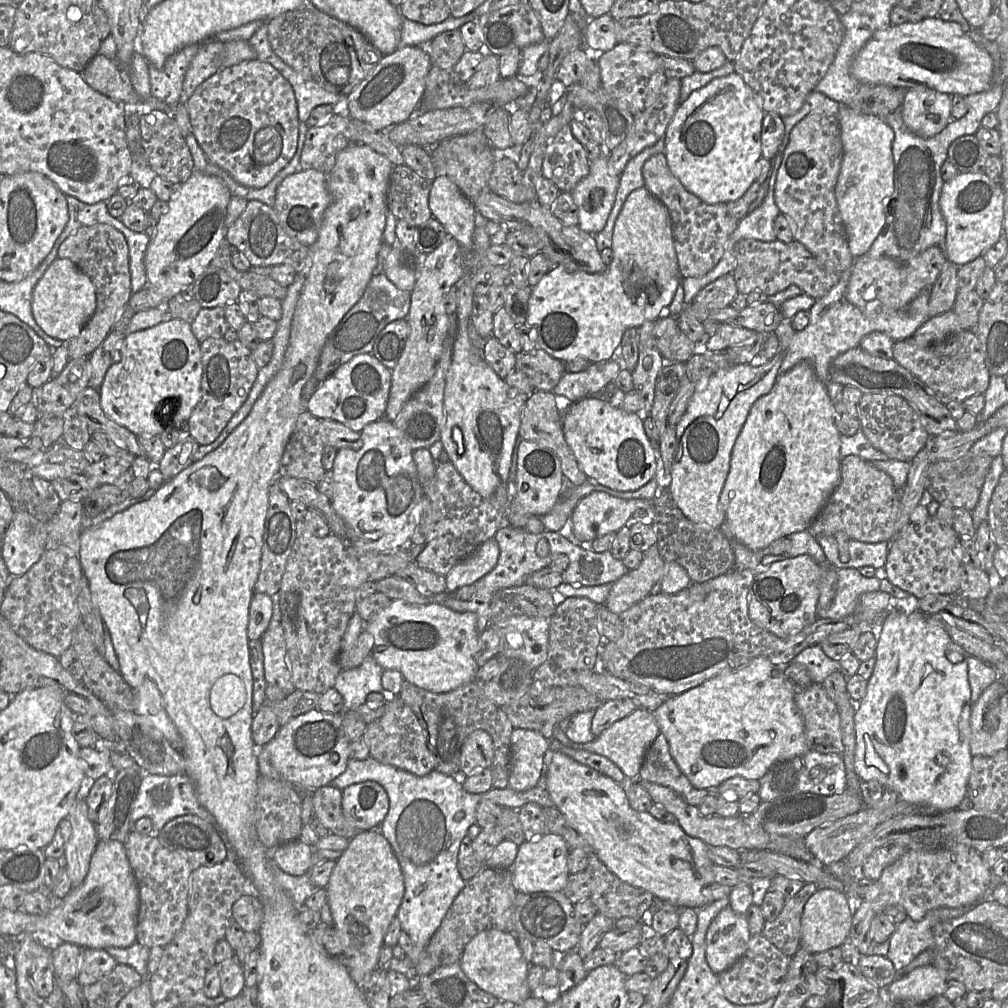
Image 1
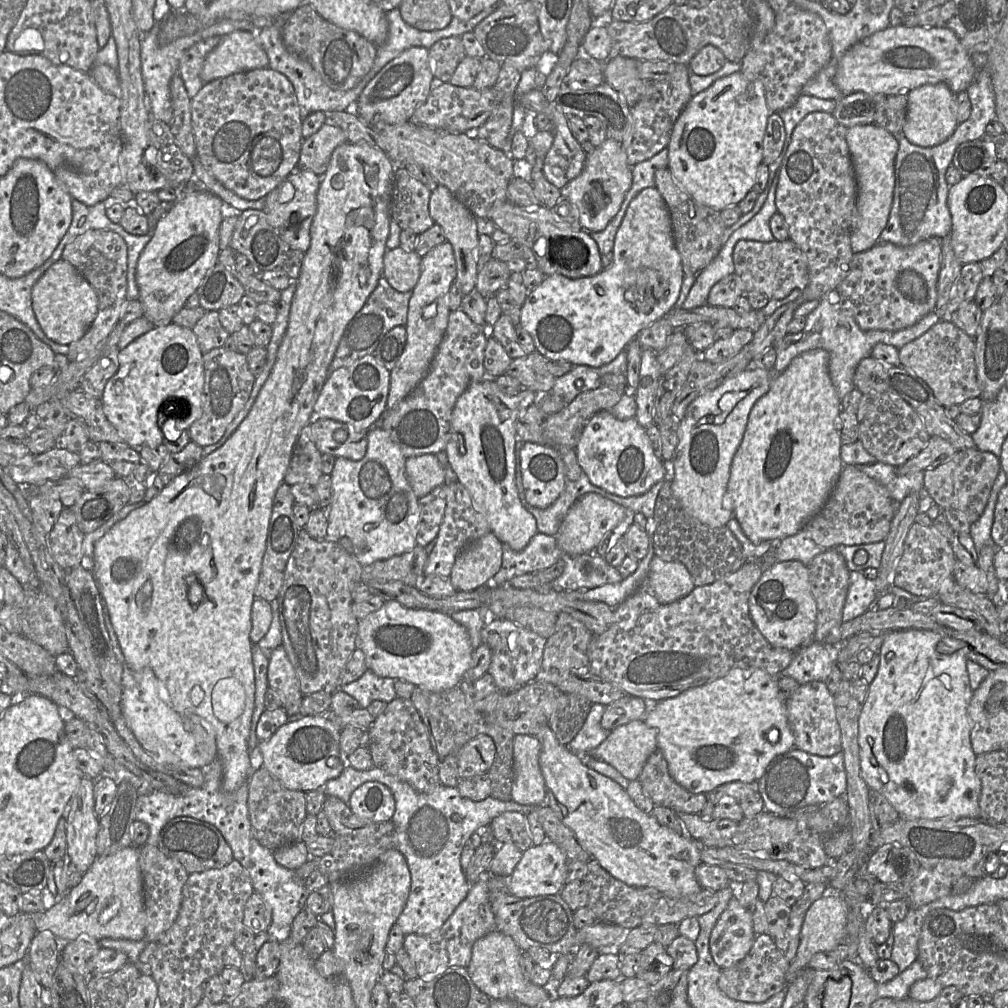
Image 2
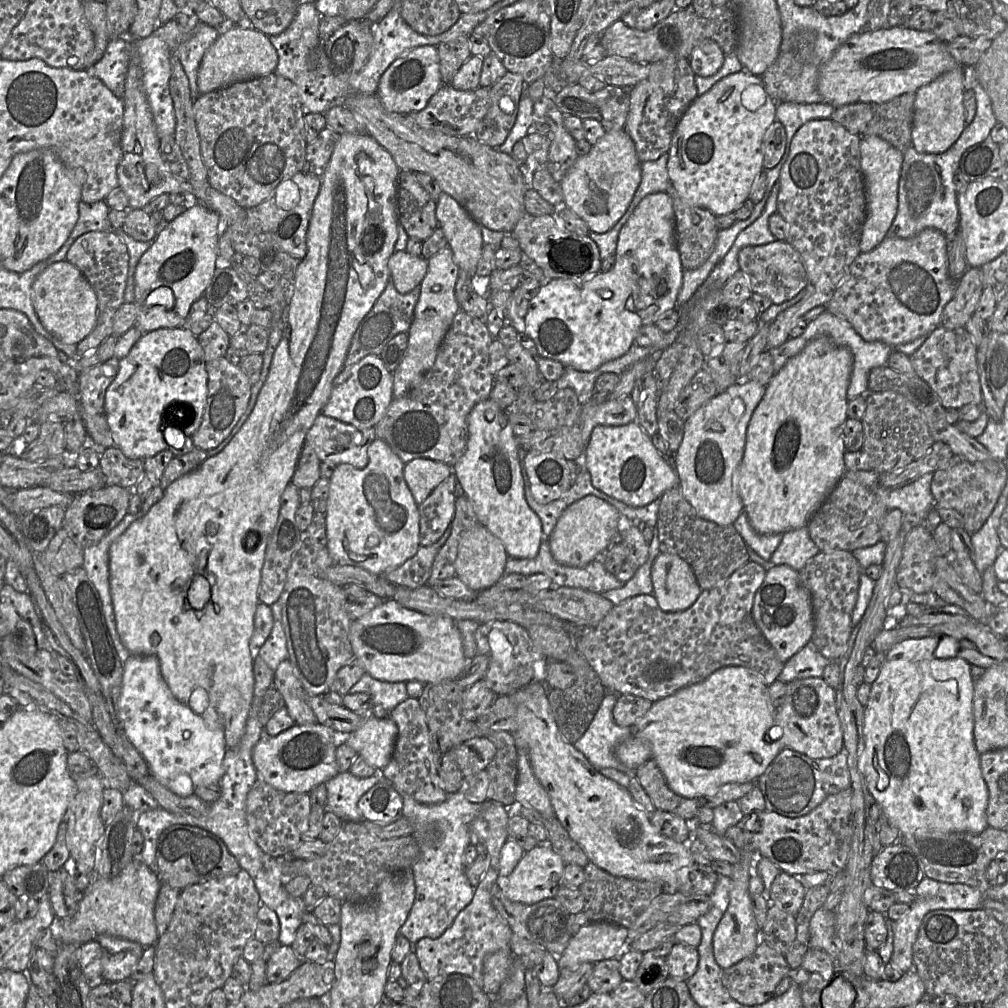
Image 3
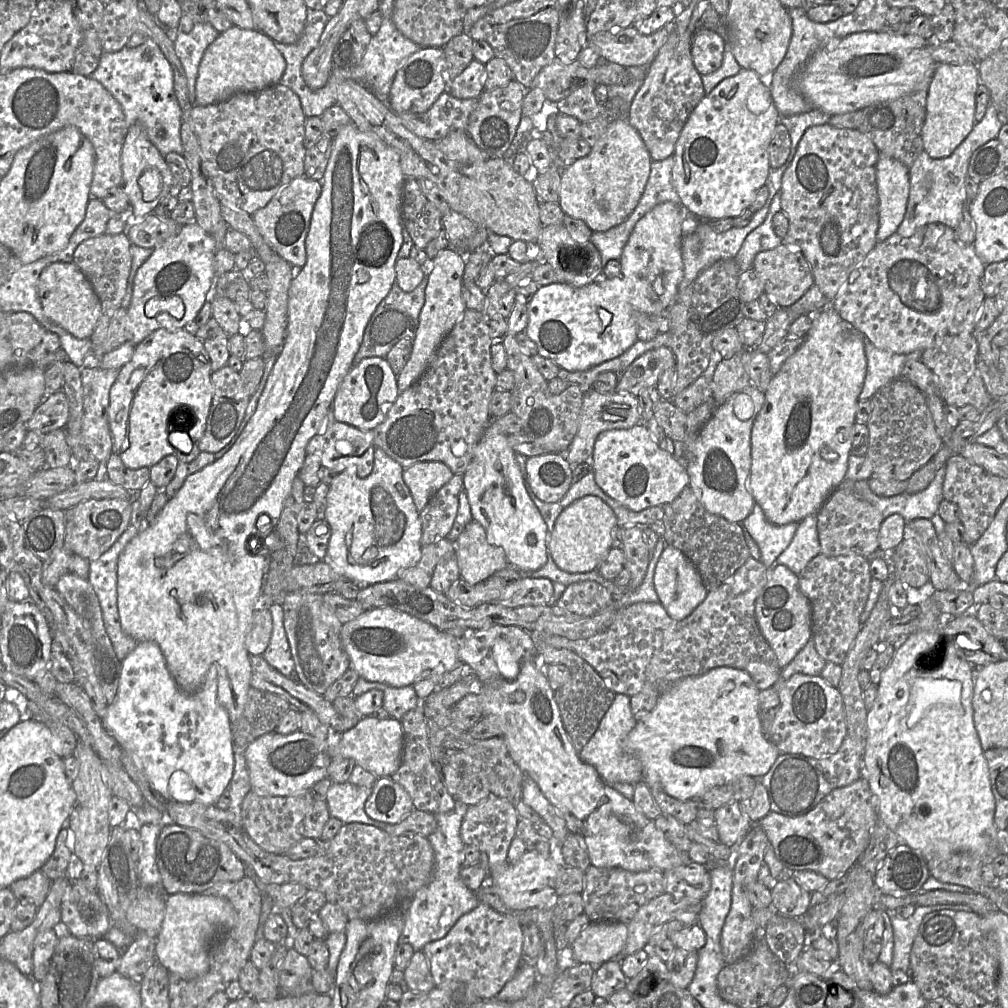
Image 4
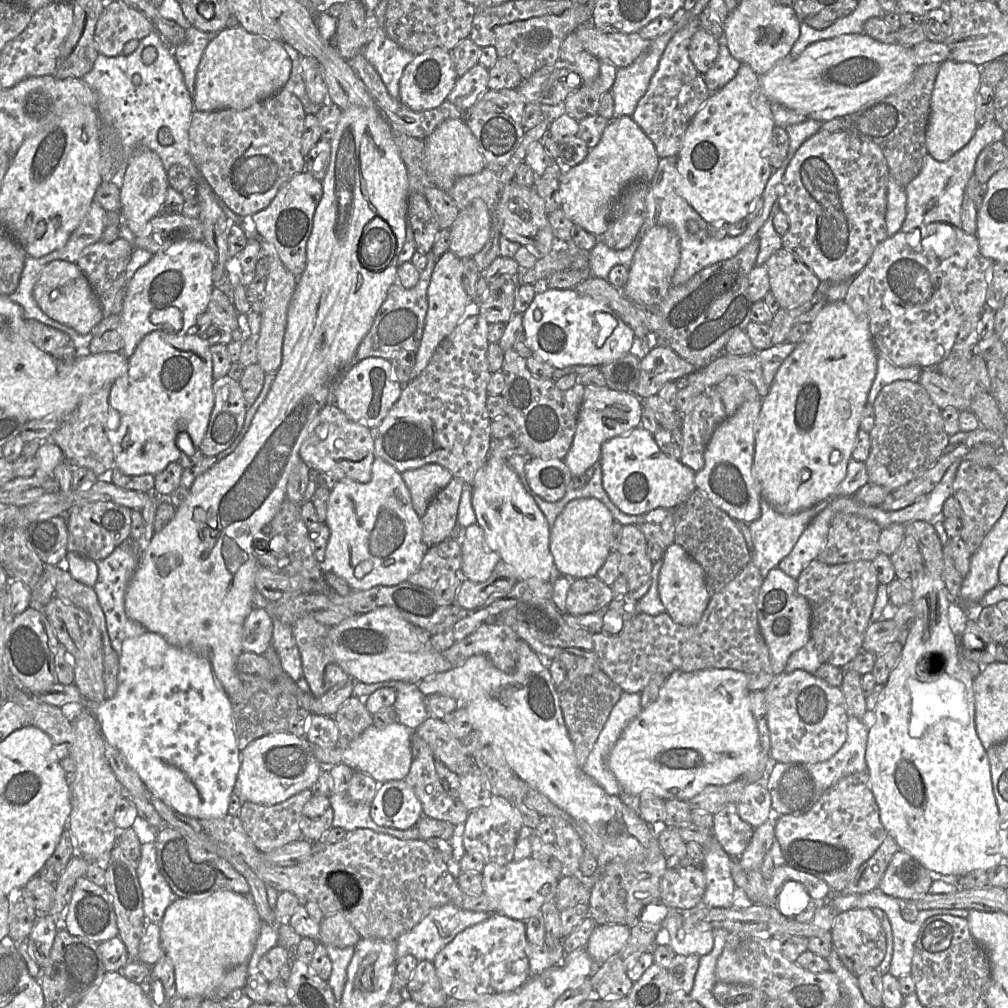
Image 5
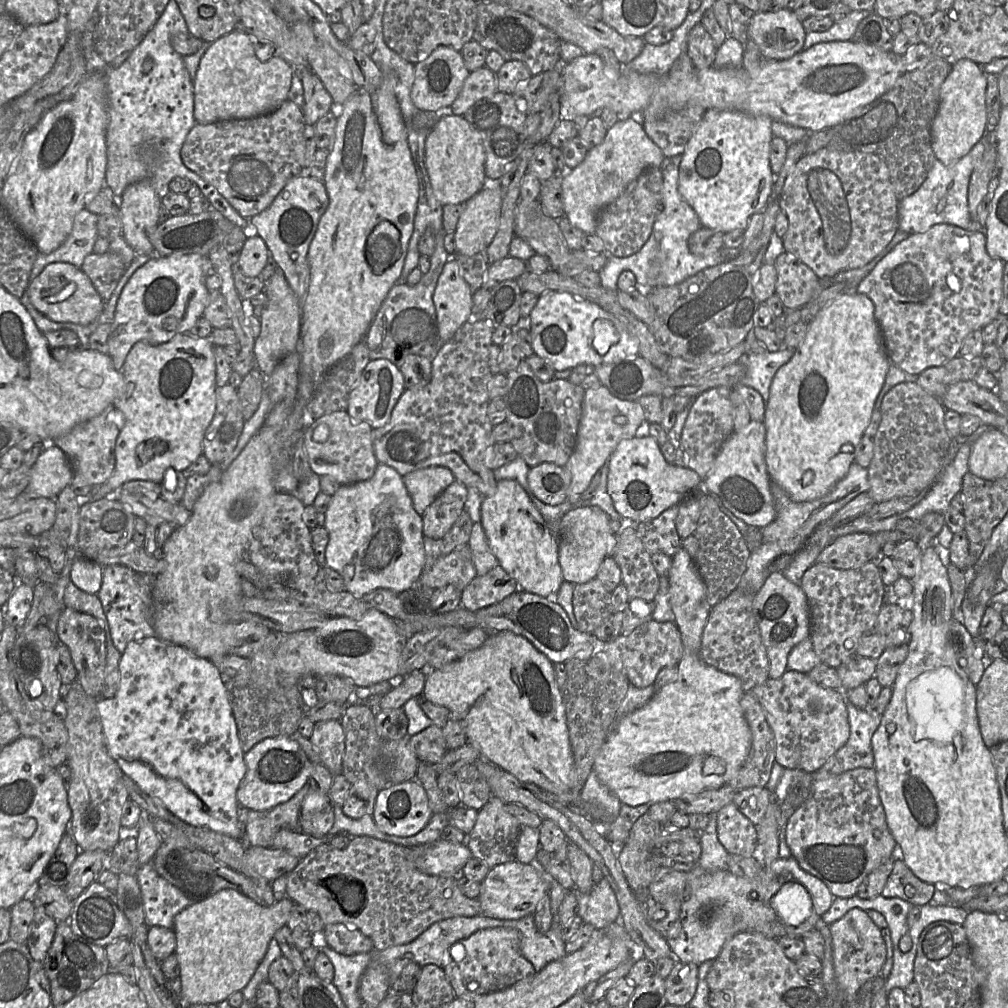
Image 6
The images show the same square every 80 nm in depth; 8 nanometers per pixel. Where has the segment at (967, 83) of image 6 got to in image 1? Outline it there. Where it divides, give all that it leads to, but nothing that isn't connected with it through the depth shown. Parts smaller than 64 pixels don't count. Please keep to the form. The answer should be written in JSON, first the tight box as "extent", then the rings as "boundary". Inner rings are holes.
{"extent":[901,86,951,138],"boundary":[[[927,86],[906,91],[901,105],[906,127],[914,134],[930,138],[940,133],[951,120],[951,96]]]}

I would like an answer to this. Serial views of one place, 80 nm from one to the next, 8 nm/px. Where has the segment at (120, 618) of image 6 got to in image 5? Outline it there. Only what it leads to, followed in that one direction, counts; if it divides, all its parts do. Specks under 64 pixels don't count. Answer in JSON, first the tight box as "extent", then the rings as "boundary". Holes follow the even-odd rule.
{"extent":[94,536,147,656],"boundary":[[[130,536],[117,546],[108,557],[97,562],[98,578],[94,590],[105,615],[112,648],[118,656],[122,653],[122,644],[126,639],[139,637],[147,632],[141,623],[127,616],[124,603],[126,589],[138,565],[139,552],[140,547],[137,540]]]}

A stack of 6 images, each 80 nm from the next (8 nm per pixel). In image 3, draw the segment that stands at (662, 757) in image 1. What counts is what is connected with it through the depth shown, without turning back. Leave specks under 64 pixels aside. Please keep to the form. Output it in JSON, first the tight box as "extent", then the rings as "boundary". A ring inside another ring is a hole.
{"extent":[635,758,701,820],"boundary":[[[650,758],[635,771],[635,777],[651,798],[656,809],[674,813],[685,820],[697,820],[701,808],[698,798],[686,798],[670,789],[656,761]]]}

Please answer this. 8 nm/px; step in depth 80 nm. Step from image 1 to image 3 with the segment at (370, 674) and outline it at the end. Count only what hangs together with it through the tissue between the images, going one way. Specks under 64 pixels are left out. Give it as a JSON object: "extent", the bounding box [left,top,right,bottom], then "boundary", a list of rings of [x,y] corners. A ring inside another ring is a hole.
{"extent":[349,673,409,711],"boundary":[[[365,673],[349,690],[349,694],[367,693],[371,696],[374,706],[382,706],[392,711],[398,704],[409,698],[406,683],[383,682]]]}

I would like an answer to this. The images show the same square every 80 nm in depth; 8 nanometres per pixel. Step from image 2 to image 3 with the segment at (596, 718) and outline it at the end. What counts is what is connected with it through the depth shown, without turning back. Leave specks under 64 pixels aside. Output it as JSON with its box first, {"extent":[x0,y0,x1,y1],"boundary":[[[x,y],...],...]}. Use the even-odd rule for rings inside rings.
{"extent":[573,692,635,774],"boundary":[[[608,692],[594,719],[584,735],[573,746],[596,768],[615,768],[621,772],[635,774],[615,756],[616,746],[633,734],[633,727],[615,723],[612,715],[618,694]]]}

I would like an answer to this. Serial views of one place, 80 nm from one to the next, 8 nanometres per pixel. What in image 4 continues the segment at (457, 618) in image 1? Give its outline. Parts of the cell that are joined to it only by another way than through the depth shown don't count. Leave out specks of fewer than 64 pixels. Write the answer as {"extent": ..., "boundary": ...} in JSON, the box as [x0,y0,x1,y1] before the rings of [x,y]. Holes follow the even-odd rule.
{"extent":[340,606,461,687],"boundary":[[[390,606],[365,611],[356,619],[344,623],[340,636],[350,667],[361,678],[393,687],[410,686],[429,676],[443,675],[461,663],[458,638]]]}

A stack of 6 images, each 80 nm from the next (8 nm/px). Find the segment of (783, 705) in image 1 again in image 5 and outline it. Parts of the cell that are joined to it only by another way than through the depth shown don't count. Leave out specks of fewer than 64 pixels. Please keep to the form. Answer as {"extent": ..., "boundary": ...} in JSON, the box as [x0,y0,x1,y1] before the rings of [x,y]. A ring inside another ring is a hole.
{"extent":[607,668,768,800],"boundary":[[[709,668],[693,672],[674,671],[670,674],[660,689],[656,701],[642,709],[626,725],[609,753],[607,765],[620,784],[621,791],[639,796],[642,791],[650,790],[663,800],[688,800],[697,796],[709,785],[726,785],[741,778],[746,773],[763,773],[768,764],[768,757],[764,755],[761,749],[757,723],[750,707],[749,693],[748,676],[743,672],[732,669]]]}

